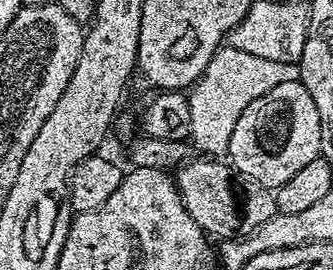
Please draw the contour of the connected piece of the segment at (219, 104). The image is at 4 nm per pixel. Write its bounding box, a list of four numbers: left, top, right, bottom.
[187,47,299,155]

